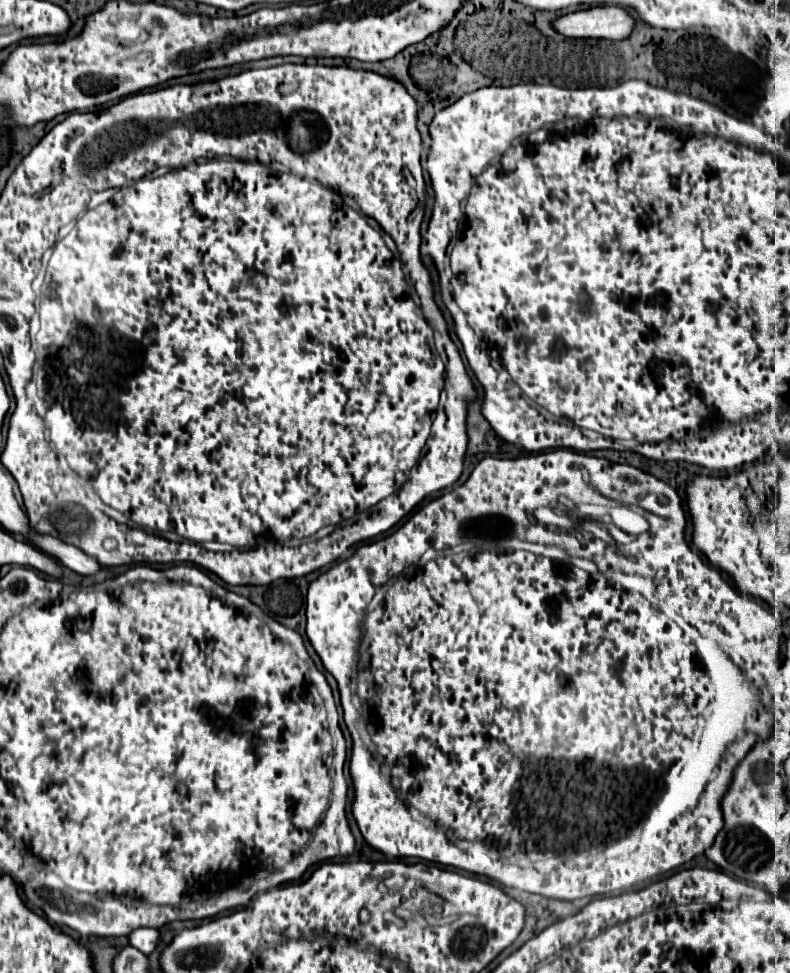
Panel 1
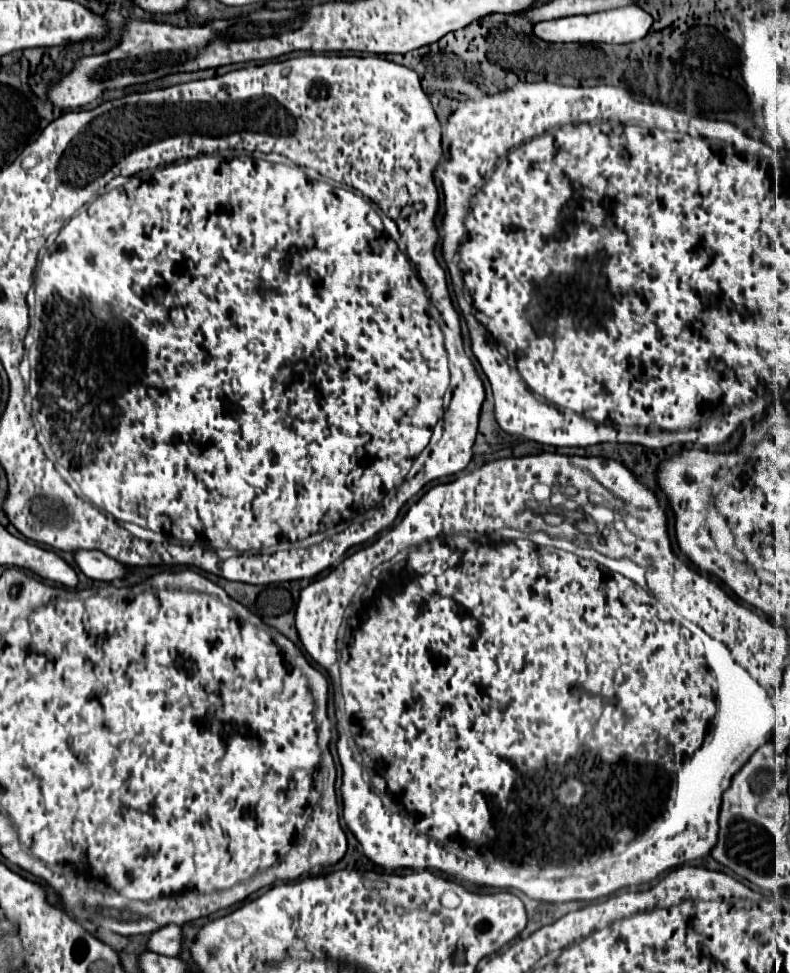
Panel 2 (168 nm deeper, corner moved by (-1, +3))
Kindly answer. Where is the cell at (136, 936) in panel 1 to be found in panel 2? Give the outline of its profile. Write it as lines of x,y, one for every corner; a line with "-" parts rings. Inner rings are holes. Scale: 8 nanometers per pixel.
167,925
149,935
147,949
159,955
169,955
175,957
179,953
181,945
181,929
177,925

